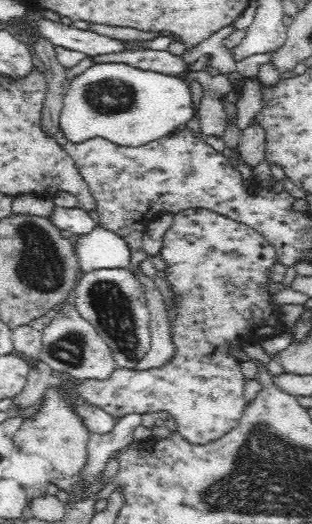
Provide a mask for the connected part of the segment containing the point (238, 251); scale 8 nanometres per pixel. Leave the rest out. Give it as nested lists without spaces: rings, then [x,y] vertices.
[[[192,207],[192,209],[184,209],[184,211],[180,210],[179,212],[172,212],[172,223],[166,227],[166,231],[162,233],[162,237],[160,237],[162,241],[162,247],[160,247],[160,262],[158,264],[158,268],[160,270],[161,278],[164,279],[164,283],[166,283],[166,289],[170,289],[170,293],[172,293],[172,307],[174,309],[165,309],[167,311],[167,315],[170,315],[172,319],[168,321],[168,331],[170,335],[171,347],[174,347],[174,357],[170,357],[164,365],[158,365],[158,367],[150,367],[150,369],[130,369],[130,368],[122,368],[116,367],[112,373],[110,373],[108,379],[85,379],[82,380],[79,384],[74,384],[74,394],[82,394],[84,399],[93,403],[97,407],[100,407],[104,413],[108,413],[115,420],[120,420],[123,417],[132,414],[150,414],[154,413],[154,411],[158,411],[158,409],[162,409],[162,411],[168,411],[172,417],[174,417],[174,421],[176,421],[176,431],[181,434],[181,437],[186,439],[192,443],[202,443],[204,441],[208,441],[210,439],[217,438],[220,434],[223,434],[226,430],[234,427],[236,425],[236,421],[240,419],[241,409],[243,405],[247,402],[244,398],[244,385],[246,383],[246,378],[242,373],[240,373],[240,365],[238,365],[238,361],[230,355],[230,351],[232,347],[236,347],[236,341],[242,335],[260,335],[260,333],[254,333],[260,325],[255,323],[256,321],[256,313],[254,313],[254,317],[252,317],[252,313],[248,313],[248,309],[244,311],[246,315],[250,315],[248,319],[250,321],[246,321],[246,319],[242,319],[242,321],[234,321],[230,322],[230,317],[234,317],[234,313],[238,315],[238,311],[234,311],[234,297],[246,297],[246,295],[252,295],[252,299],[248,297],[248,303],[252,301],[254,305],[256,305],[256,295],[258,295],[258,303],[260,303],[260,293],[266,293],[266,289],[268,289],[267,285],[270,281],[266,280],[266,271],[270,270],[272,265],[277,263],[276,252],[274,246],[260,233],[256,231],[256,229],[246,225],[242,222],[236,221],[228,216],[220,215],[219,213],[208,211],[202,208]]]

